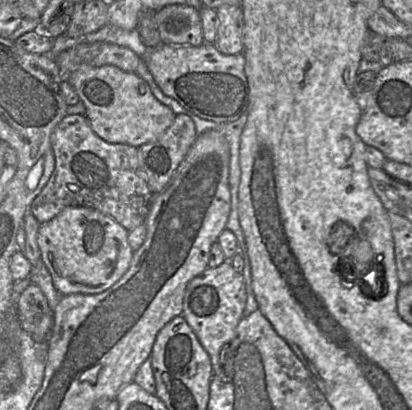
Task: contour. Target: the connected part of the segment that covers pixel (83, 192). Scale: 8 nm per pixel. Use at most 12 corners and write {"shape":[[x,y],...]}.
{"shape":[[85,115],[50,137],[55,168],[29,212],[89,207],[128,231],[154,194],[139,148]]}

